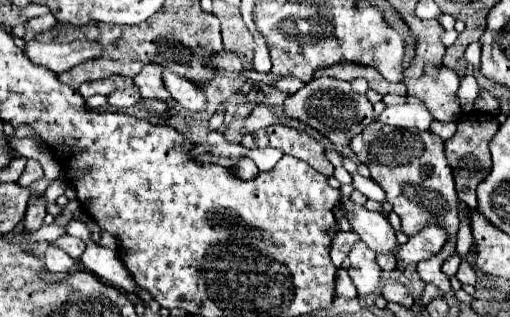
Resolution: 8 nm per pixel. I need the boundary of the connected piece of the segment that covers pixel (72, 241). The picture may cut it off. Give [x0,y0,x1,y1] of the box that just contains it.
[51,235,85,261]

